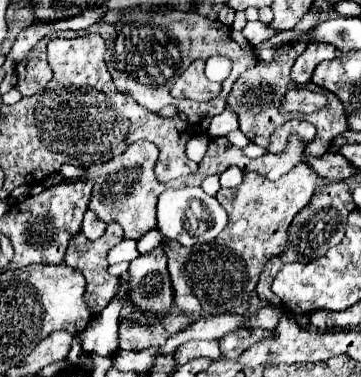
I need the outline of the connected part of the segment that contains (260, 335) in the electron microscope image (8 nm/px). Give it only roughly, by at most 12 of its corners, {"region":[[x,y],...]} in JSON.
{"region":[[240,327],[220,339],[222,355],[238,359],[274,331]]}

